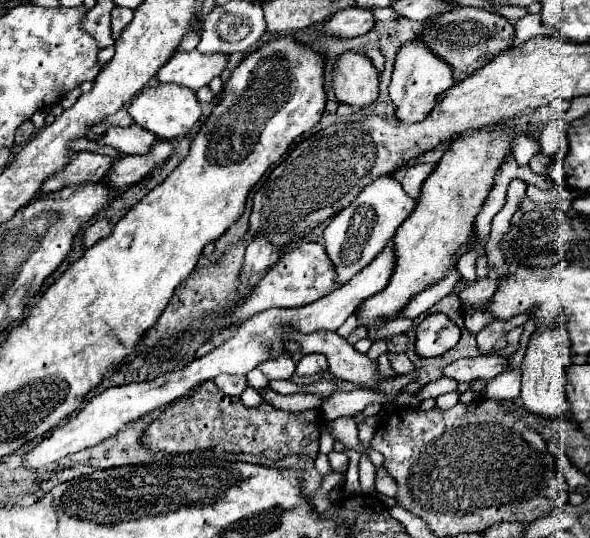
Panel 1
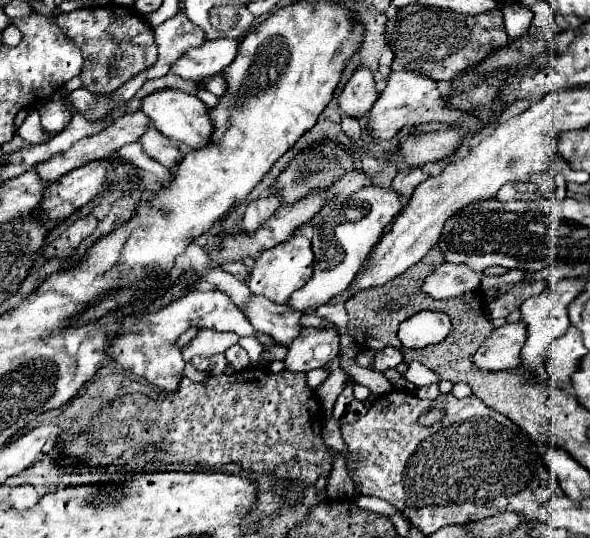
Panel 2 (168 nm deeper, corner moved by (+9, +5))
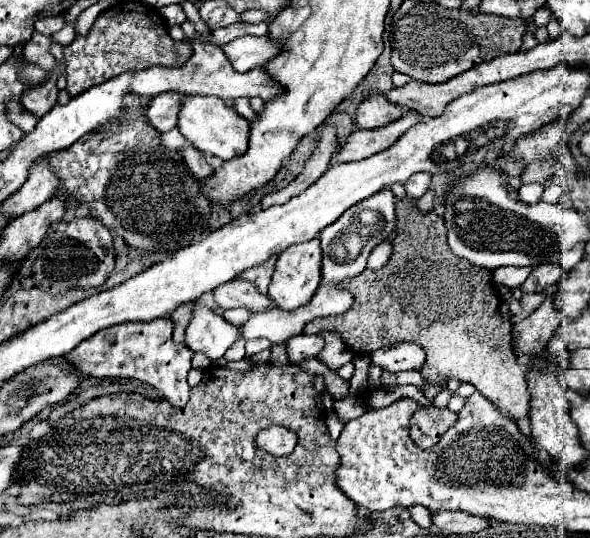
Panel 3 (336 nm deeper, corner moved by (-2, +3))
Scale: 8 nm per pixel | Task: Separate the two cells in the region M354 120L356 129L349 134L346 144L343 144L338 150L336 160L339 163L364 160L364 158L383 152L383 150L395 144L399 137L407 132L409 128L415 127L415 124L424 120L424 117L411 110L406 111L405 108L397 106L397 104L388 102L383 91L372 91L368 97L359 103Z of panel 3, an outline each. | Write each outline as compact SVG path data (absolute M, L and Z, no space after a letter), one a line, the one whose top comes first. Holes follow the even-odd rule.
M372 91L359 103L354 120L358 129L375 130L399 120L405 113L405 108L388 102L383 91Z
M406 111L402 118L375 130L361 130L356 128L349 134L346 144L338 150L336 160L339 163L364 160L369 156L383 152L386 148L395 144L399 137L409 128L424 120L416 112Z

